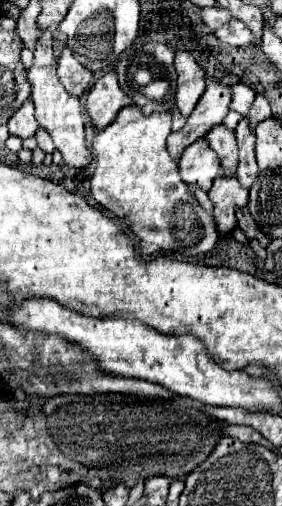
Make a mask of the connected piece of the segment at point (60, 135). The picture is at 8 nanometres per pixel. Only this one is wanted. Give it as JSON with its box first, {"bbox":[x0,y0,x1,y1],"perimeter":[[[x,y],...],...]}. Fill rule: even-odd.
{"bbox":[28,32,92,170],"perimeter":[[[40,32],[40,38],[34,50],[34,66],[28,70],[28,80],[32,84],[32,100],[36,106],[36,120],[52,136],[56,150],[64,158],[64,164],[68,168],[82,170],[92,160],[92,154],[86,148],[86,138],[84,138],[84,116],[80,110],[80,100],[74,96],[68,96],[68,92],[64,90],[64,86],[60,84],[56,76],[56,60],[54,60],[52,42],[54,40],[50,32]]]}

